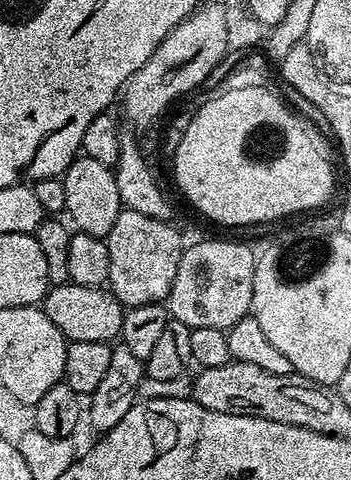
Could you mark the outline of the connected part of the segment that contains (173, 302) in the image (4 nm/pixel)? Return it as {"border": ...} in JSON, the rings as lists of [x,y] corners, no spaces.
{"border":[[[205,239],[202,243],[193,243],[181,252],[179,269],[175,273],[175,281],[169,290],[167,306],[170,316],[178,319],[190,329],[219,329],[225,331],[235,325],[244,315],[251,311],[253,252],[245,243],[236,243],[233,239]]]}

